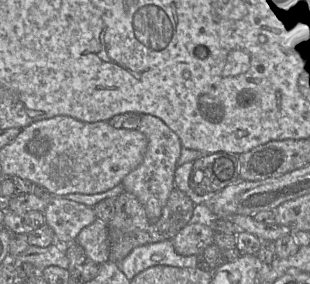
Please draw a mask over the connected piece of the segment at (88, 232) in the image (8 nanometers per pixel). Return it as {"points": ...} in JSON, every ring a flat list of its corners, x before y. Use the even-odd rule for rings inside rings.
{"points":[[96,219,82,229,75,241,83,247,88,260,98,265,110,260,108,227,103,221]]}

